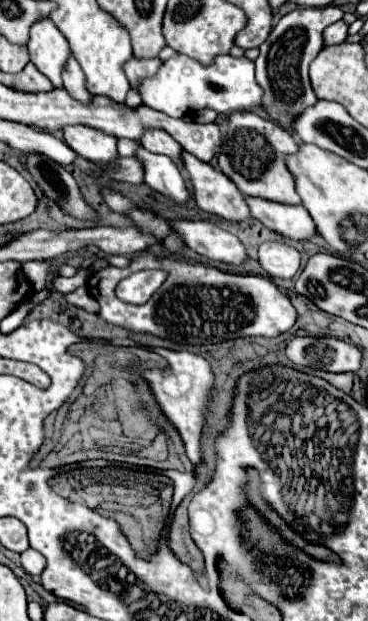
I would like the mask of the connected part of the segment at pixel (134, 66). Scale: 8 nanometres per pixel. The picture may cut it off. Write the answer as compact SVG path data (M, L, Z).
M133 56L131 60L127 60L127 64L123 66L123 70L125 70L125 74L127 74L131 86L135 86L139 80L143 80L143 78L147 78L147 76L153 76L153 74L159 70L159 66L161 66L161 60L159 60L159 58L139 60L139 58Z

